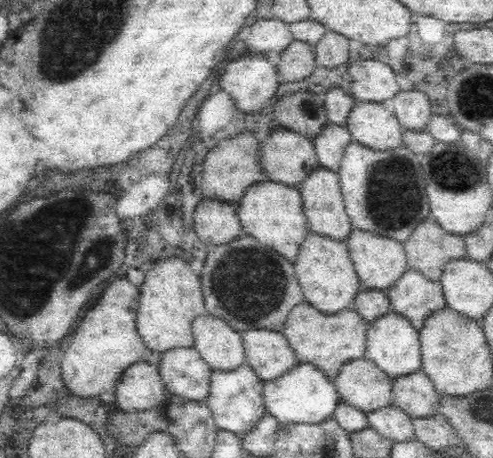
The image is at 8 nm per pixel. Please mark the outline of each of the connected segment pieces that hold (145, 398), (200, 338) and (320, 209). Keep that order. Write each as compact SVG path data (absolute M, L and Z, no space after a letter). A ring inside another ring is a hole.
M136 361L122 373L115 397L120 409L143 411L162 407L165 391L158 367Z
M200 314L190 324L193 344L212 370L229 371L245 363L241 333L226 321Z
M326 167L312 170L302 181L302 186L299 186L298 191L301 209L309 231L337 241L343 241L348 238L353 227L344 208L341 186L335 171L331 171Z

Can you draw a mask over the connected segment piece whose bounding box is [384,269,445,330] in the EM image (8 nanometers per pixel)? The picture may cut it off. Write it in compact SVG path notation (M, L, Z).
M407 269L392 285L384 289L390 299L391 310L400 313L420 330L425 318L445 305L438 281L427 279L418 271Z

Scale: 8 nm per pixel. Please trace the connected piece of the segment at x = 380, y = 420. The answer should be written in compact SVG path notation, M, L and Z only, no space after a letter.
M393 402L366 413L368 427L374 428L382 437L392 442L407 442L413 439L411 418Z

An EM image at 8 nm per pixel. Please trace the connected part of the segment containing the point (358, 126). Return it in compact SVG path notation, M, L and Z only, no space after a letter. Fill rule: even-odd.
M356 101L344 124L352 141L374 150L400 147L402 126L381 103Z

